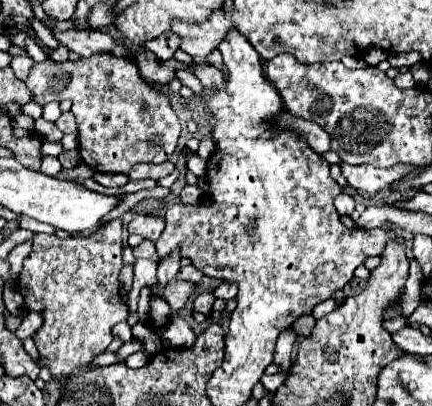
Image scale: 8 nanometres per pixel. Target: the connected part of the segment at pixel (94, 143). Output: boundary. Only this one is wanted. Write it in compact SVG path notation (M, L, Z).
M107 53L95 57L81 57L77 61L43 61L35 63L27 77L27 87L35 95L35 103L47 105L51 101L72 101L71 112L75 115L78 127L79 153L83 163L87 163L93 171L107 173L129 173L137 163L163 163L177 147L179 139L179 121L175 111L171 109L169 97L165 97L157 87L145 83L139 77L139 69L133 61L125 57L107 57Z

